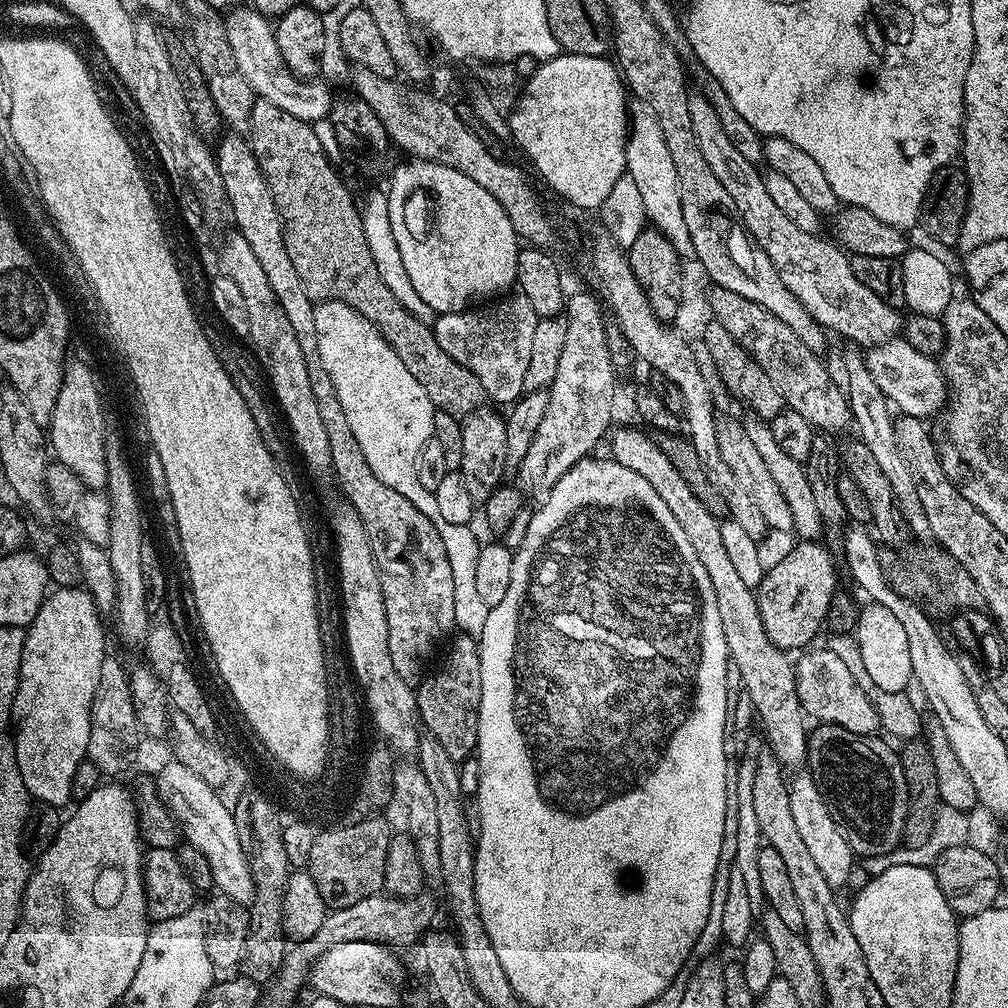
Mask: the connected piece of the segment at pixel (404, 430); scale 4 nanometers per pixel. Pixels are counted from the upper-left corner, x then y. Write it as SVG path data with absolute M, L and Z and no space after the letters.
M325 301L316 304L314 314L314 330L318 330L318 354L322 358L322 366L326 366L326 374L330 374L330 382L334 382L334 390L338 394L338 402L342 402L342 414L346 414L346 423L358 441L362 454L370 470L374 470L374 478L385 486L390 486L398 494L406 498L434 526L438 538L442 538L442 546L446 546L446 558L450 558L450 574L454 577L454 622L456 628L465 636L479 638L482 626L486 626L488 607L478 595L474 573L478 567L478 554L482 547L479 540L471 531L469 525L454 526L454 522L446 522L438 507L438 498L434 492L426 490L422 482L418 482L418 458L428 440L433 439L434 414L438 411L430 402L426 390L418 386L418 378L406 370L402 358L394 354L394 350L382 338L382 334L358 310L340 301Z

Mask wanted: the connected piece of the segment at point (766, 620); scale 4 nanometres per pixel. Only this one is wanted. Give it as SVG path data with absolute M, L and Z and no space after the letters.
M800 542L797 543L797 548L793 550L789 556L784 556L780 561L777 562L776 565L769 567L767 571L765 571L764 577L762 578L762 582L760 583L759 588L755 589L756 601L758 602L758 610L762 614L762 626L766 626L766 634L770 638L770 642L774 646L778 646L779 648L785 650L793 650L792 648L804 648L807 649L812 639L815 638L816 635L819 634L820 630L825 627L825 620L827 618L827 614L832 606L832 597L836 595L838 592L838 586L836 586L836 564L832 561L832 556L827 552L826 549L820 545L820 542Z

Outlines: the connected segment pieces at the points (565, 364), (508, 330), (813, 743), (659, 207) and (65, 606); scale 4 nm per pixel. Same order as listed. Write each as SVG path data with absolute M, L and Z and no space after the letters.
M576 292L573 296L571 293L567 297L562 313L566 322L566 343L562 349L562 358L558 360L558 374L554 374L547 389L548 405L542 415L542 422L533 434L530 448L518 467L519 487L525 493L533 492L537 498L547 496L560 481L562 474L585 459L591 453L588 451L600 439L605 439L610 428L608 423L612 420L612 403L616 400L618 372L607 350L608 324L604 320L605 311L601 301L589 292Z
M519 294L505 295L484 307L488 306L481 312L441 312L435 317L434 331L438 346L442 346L458 366L466 366L466 370L482 382L489 401L512 406L526 392L526 369L530 367L530 350L538 318L529 300Z
M817 723L815 727L808 733L806 768L835 813L837 822L844 829L853 853L857 857L884 856L896 847L901 847L908 813L910 782L904 776L897 749L876 740L875 735L859 736L842 726Z
M633 99L630 104L630 131L626 146L626 174L634 178L642 194L642 206L646 206L647 223L670 238L670 246L678 250L682 258L695 257L694 242L690 242L690 230L686 230L686 218L682 218L682 194L678 182L678 170L674 170L674 158L662 138L662 126L650 106Z
M83 587L56 588L51 594L45 596L43 606L40 607L34 622L28 625L24 634L24 649L22 650L22 662L20 663L20 685L16 688L16 703L12 706L16 761L18 762L18 770L22 774L22 782L26 786L29 797L41 805L57 810L63 809L63 804L72 800L74 770L78 770L78 766L85 760L88 754L92 703L94 702L94 694L98 690L98 678L102 674L102 662L106 655L106 649L104 649L104 624L100 619L102 619L100 609L97 608L92 595Z

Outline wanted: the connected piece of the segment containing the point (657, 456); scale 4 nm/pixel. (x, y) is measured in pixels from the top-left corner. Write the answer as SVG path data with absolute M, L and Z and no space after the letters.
M615 428L611 431L608 438L610 442L609 455L611 459L619 462L620 465L626 466L628 470L633 470L636 474L642 475L642 478L649 482L659 495L662 502L673 511L674 518L681 523L681 527L686 533L694 552L698 555L698 560L708 569L708 560L716 560L716 556L726 556L726 546L722 543L721 523L719 519L710 514L703 506L702 502L694 496L694 492L682 479L677 467L666 457L666 454L655 446L652 438L644 431L634 428Z

